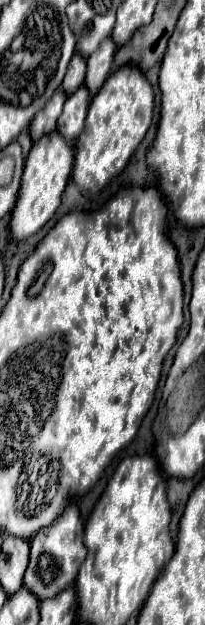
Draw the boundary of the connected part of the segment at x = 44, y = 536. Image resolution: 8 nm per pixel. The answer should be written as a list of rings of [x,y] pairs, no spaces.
[[[77,505],[67,507],[67,511],[63,511],[63,515],[59,515],[59,519],[55,519],[51,527],[45,527],[29,543],[31,543],[31,559],[23,577],[25,587],[33,591],[33,595],[39,601],[55,597],[59,591],[71,587],[87,555],[87,547],[83,543],[83,519],[79,515]]]

